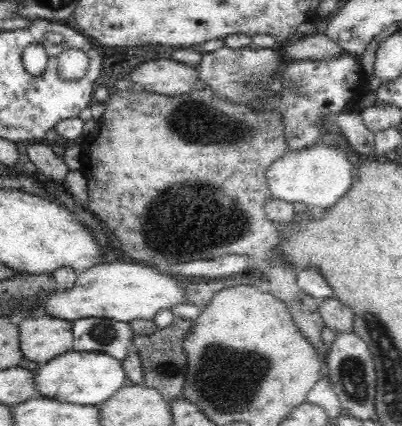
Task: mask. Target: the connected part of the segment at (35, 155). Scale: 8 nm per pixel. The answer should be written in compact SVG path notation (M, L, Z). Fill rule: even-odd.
M46 142L31 144L26 147L29 161L32 161L38 172L46 177L48 182L65 183L65 177L69 169L62 157L56 156L52 151L52 145Z

